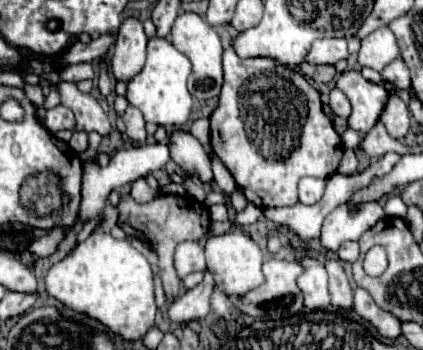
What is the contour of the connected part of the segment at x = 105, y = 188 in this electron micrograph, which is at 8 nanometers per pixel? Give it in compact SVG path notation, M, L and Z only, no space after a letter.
M153 143L153 145L143 145L143 147L131 147L131 149L121 149L117 151L107 167L101 167L97 163L85 163L83 165L83 187L81 187L81 205L79 205L79 221L87 223L99 215L103 215L107 195L113 189L123 187L125 183L133 183L139 177L147 177L149 173L163 169L171 161L171 151L169 145L165 143Z

